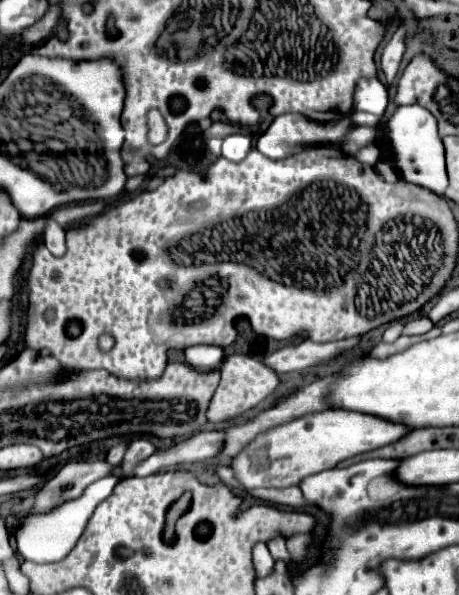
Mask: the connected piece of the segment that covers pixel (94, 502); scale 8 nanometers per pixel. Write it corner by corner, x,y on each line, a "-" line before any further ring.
108,475
108,477
104,477
104,479
94,481
94,483
84,491
84,495
78,497
76,501
66,501
64,505
56,507
52,513
26,517
26,519
22,521
18,533
16,533
16,549
18,549
18,553
22,555
22,559
40,563
42,559
48,559
48,557
54,559
54,555
56,555
56,559
62,559
64,555
68,555
68,553
74,549
74,545
76,545
76,541
80,539
80,535
84,533
86,523
88,523
88,519
92,517
94,509
96,509
106,497
110,497
110,493
112,493
112,489
114,489
114,485
116,485
118,481
120,481
120,477

